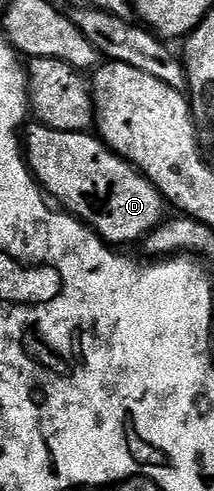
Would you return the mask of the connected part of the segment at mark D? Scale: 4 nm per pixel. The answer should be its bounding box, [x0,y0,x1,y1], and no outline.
[24,123,168,247]

